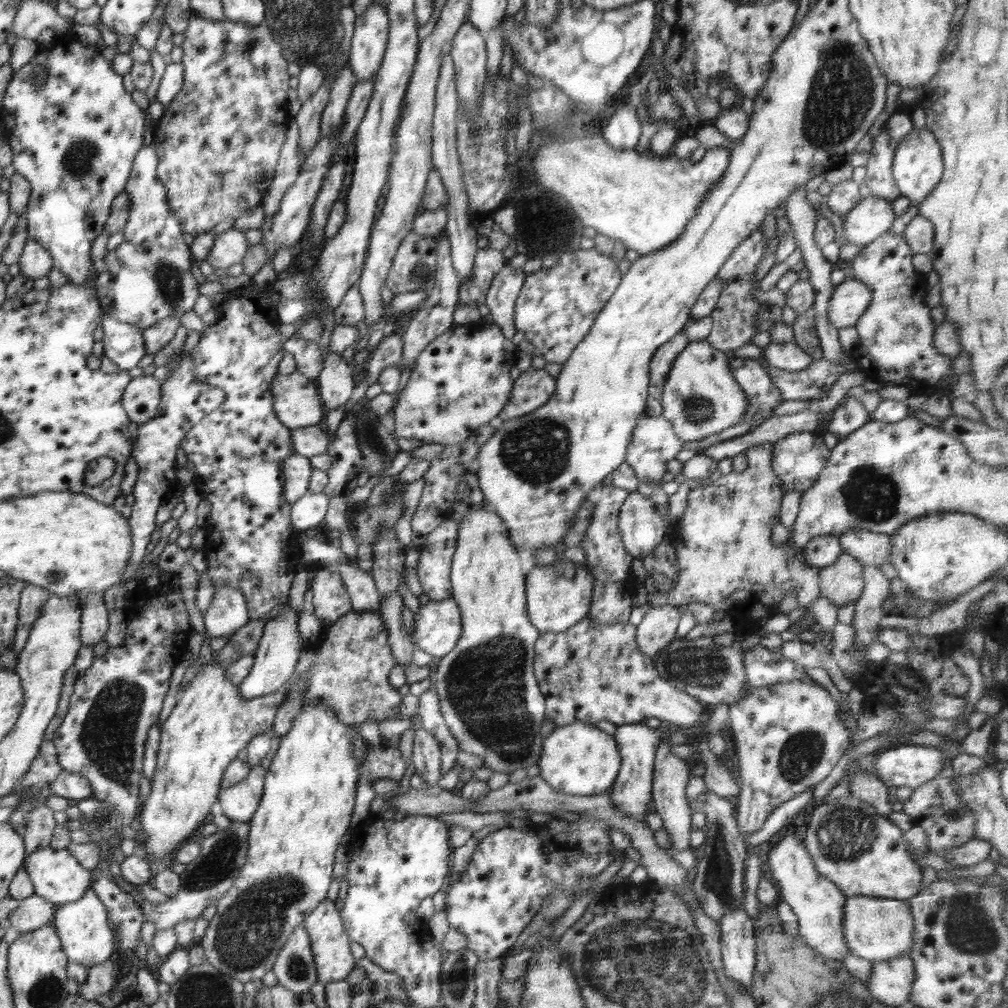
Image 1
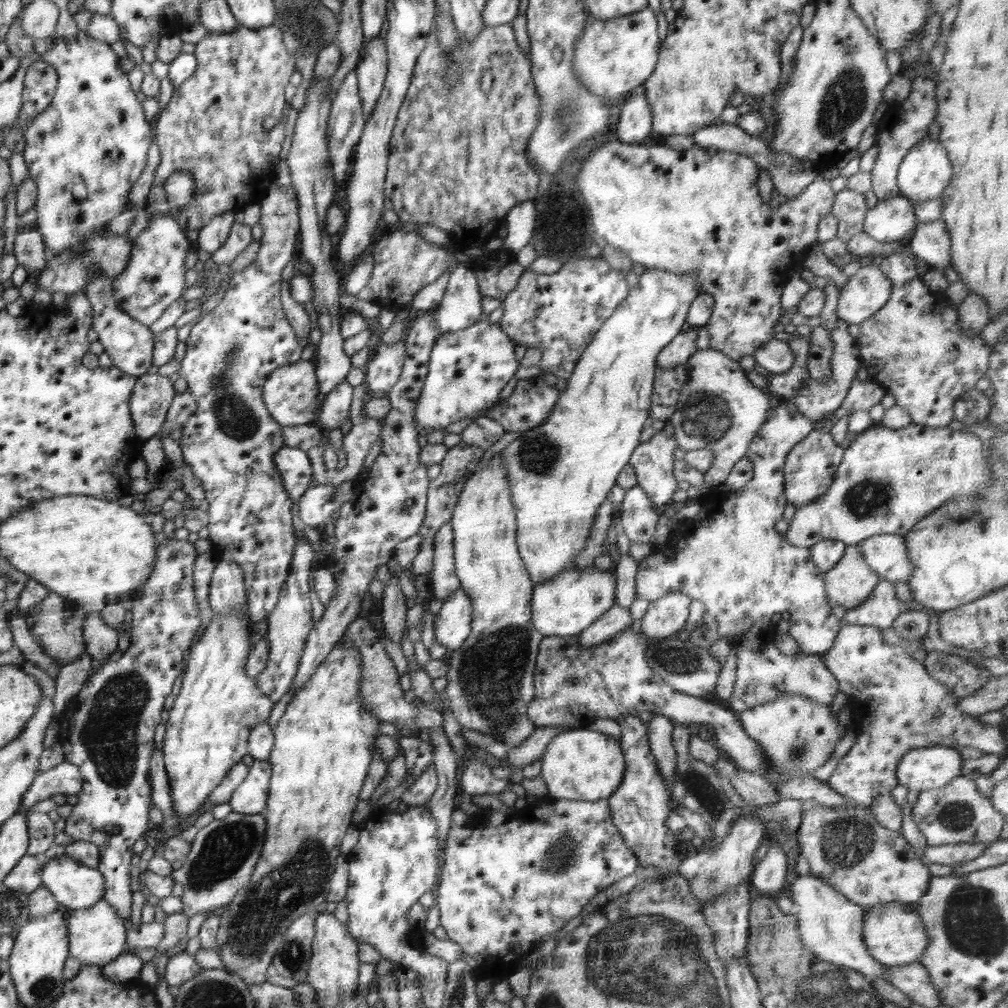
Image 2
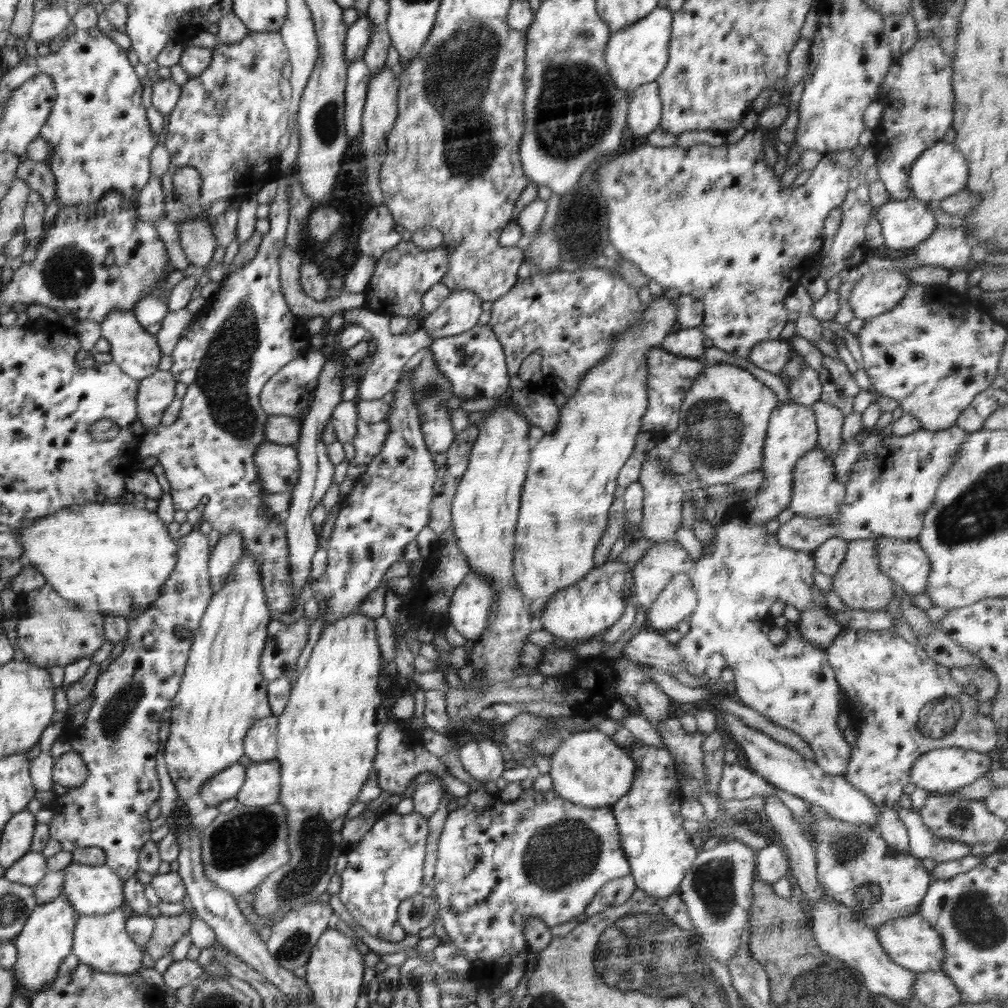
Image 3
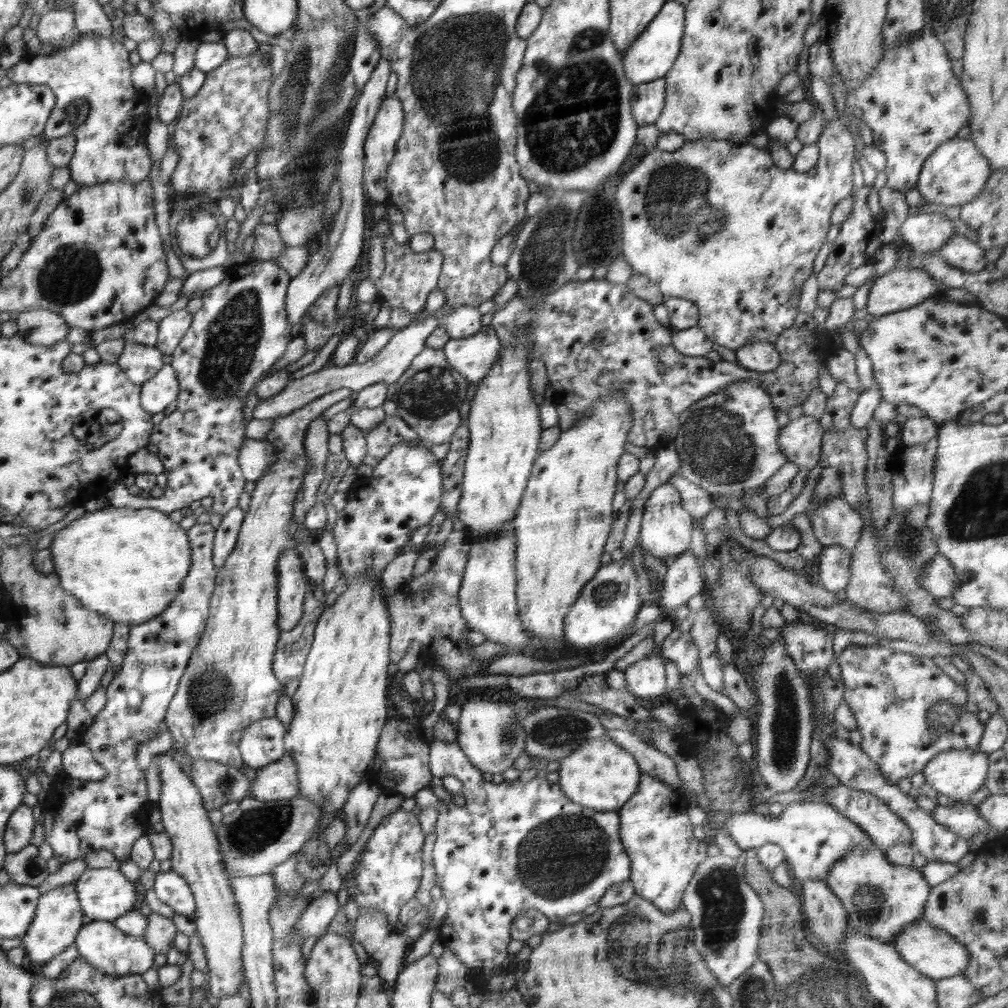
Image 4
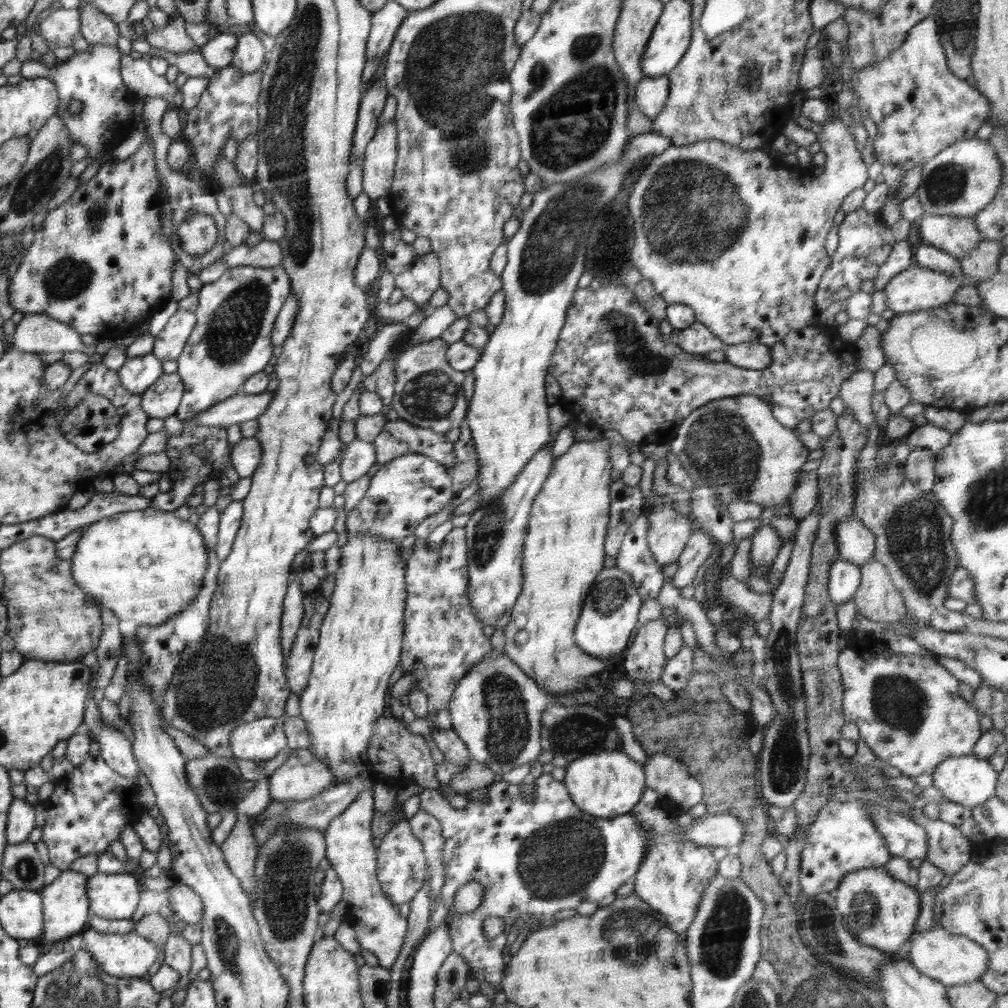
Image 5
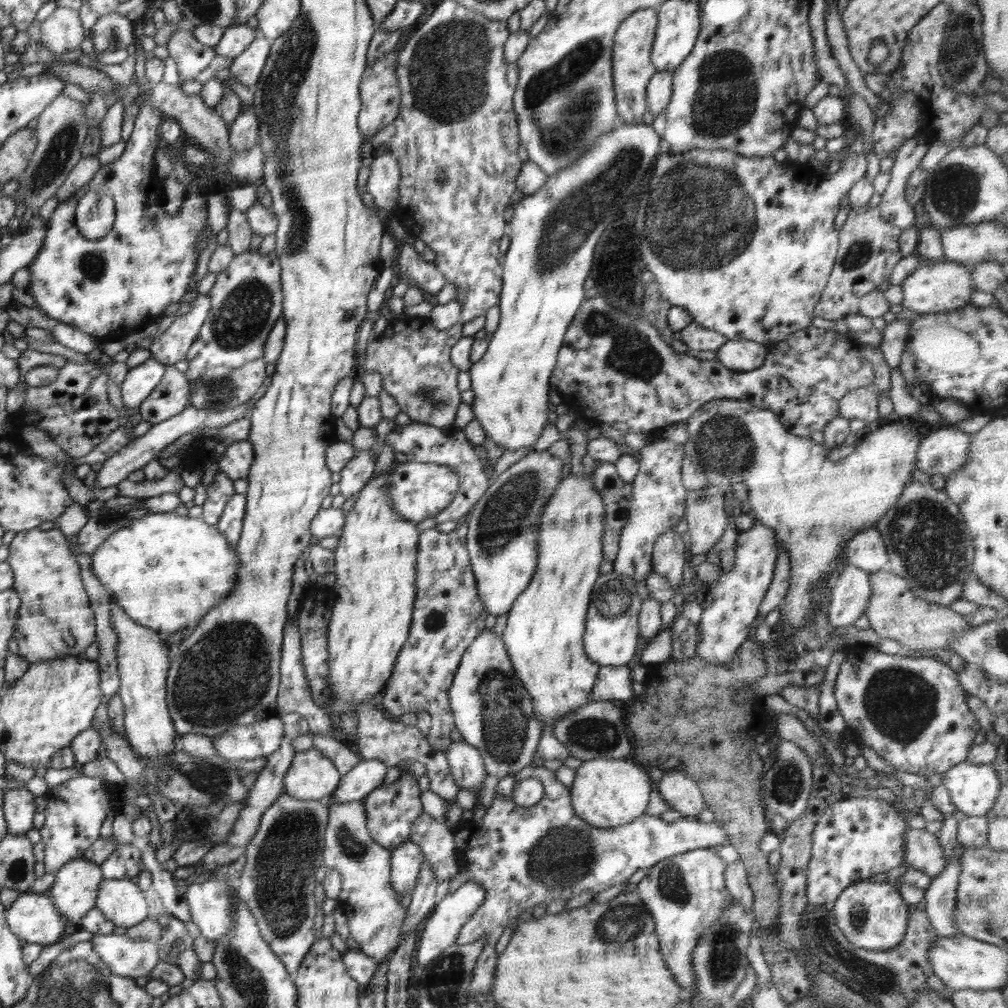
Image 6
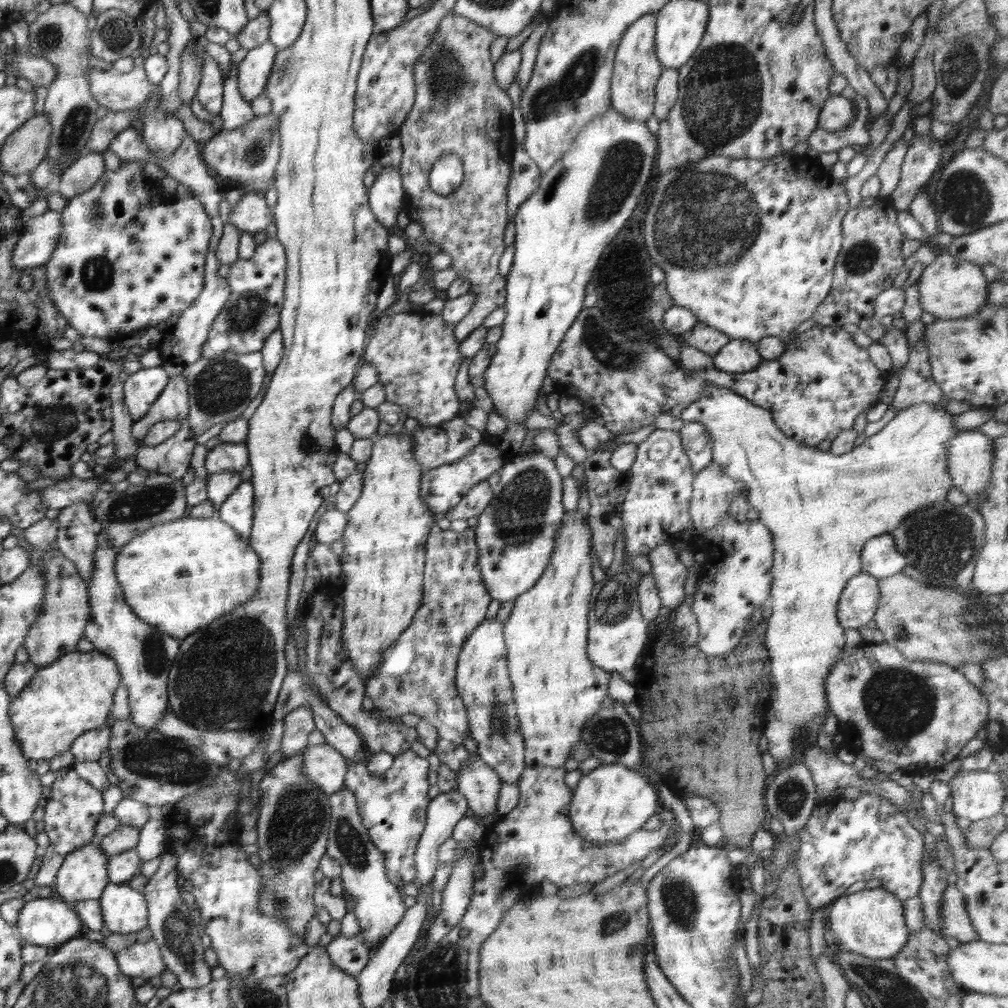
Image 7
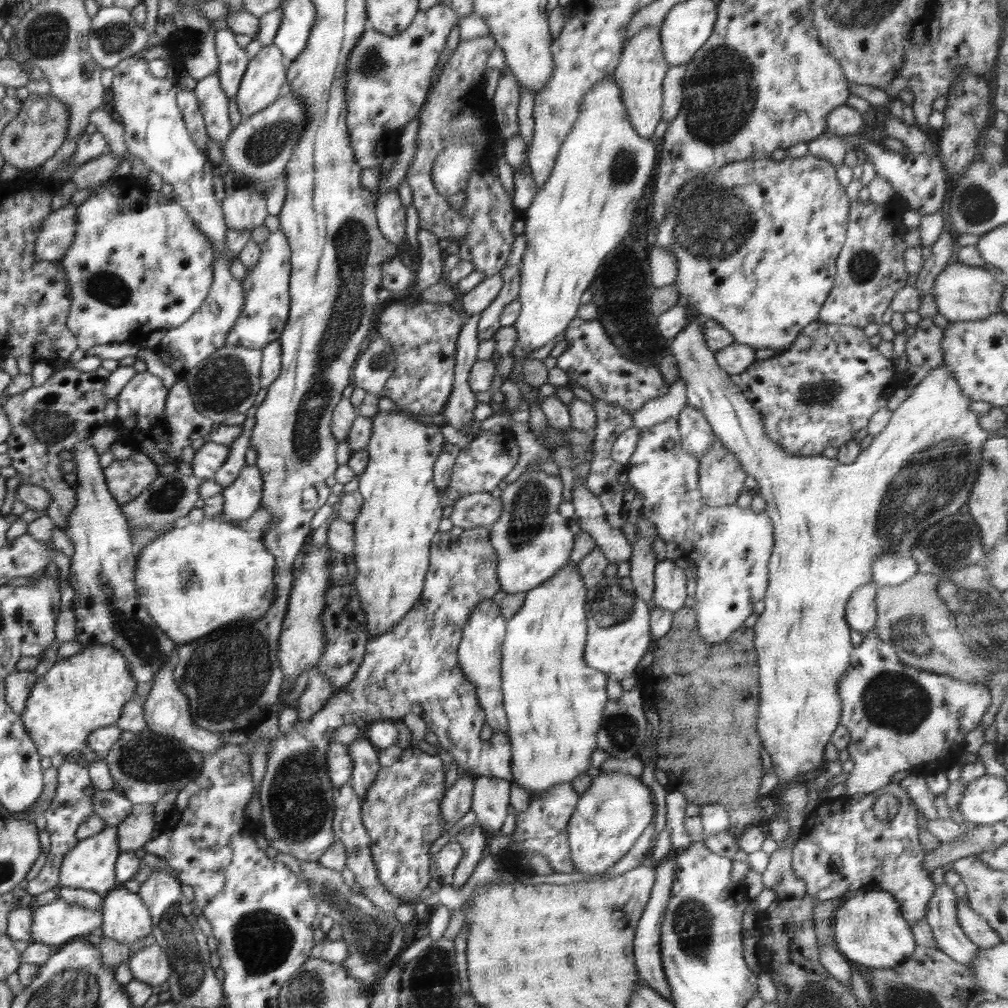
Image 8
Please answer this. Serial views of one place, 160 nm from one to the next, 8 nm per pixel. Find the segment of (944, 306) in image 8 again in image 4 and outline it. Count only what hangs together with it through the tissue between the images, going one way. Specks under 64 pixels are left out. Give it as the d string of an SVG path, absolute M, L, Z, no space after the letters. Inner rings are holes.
M898 267L874 282L865 308L867 314L879 317L909 309L937 293L938 287L928 273Z

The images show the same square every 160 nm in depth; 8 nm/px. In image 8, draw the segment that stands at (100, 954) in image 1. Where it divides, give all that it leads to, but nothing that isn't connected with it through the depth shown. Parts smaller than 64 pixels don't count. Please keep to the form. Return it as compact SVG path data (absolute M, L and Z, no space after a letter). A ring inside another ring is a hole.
M158 943L141 948L126 963L135 979L152 986L161 985L170 976L169 955Z

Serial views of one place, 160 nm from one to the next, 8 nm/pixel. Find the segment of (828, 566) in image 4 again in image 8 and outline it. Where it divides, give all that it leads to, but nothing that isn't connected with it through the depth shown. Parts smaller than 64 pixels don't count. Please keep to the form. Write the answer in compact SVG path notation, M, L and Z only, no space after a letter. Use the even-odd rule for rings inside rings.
M870 581L850 595L845 606L845 619L852 630L858 630L863 636L873 636L877 621L875 598L878 585Z

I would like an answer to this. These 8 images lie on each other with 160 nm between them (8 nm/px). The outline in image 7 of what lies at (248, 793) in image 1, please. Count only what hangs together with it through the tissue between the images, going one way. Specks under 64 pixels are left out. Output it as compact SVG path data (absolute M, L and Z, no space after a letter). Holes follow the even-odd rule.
M328 743L307 745L303 775L329 797L344 787L347 759Z

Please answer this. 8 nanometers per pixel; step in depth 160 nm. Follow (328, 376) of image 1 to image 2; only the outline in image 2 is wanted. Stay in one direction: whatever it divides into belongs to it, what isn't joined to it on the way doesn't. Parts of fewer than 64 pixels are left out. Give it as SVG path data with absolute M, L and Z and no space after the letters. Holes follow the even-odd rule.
M346 380L333 388L321 402L318 420L323 428L331 430L340 427L342 422L350 416L353 399L353 386Z

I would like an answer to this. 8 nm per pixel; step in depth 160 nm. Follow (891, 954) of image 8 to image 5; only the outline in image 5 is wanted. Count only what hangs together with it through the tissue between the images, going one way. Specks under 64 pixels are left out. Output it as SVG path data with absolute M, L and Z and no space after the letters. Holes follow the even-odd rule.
M868 867L848 872L839 881L835 891L838 912L844 917L843 925L861 943L886 953L896 952L915 932L921 893L915 886L893 877L885 867Z

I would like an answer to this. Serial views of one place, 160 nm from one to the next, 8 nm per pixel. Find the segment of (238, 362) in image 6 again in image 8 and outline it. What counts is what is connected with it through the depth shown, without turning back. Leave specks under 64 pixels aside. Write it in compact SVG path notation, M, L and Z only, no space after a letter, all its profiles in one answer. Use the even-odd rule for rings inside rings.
M282 231L271 232L268 236L268 240L261 244L261 256L260 260L248 270L242 287L244 288L245 303L241 310L241 315L238 315L237 322L233 324L233 327L226 334L227 346L244 346L244 348L250 349L264 349L268 344L279 340L279 336L282 334L286 321L289 315L289 279L291 276L291 251L288 239Z

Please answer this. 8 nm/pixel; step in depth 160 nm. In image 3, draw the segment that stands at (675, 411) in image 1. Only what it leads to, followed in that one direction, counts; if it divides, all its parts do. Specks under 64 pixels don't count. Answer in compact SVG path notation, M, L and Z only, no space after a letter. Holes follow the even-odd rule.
M722 362L705 364L701 375L686 391L679 412L679 425L675 430L680 436L678 451L690 457L693 462L692 473L700 479L696 482L698 488L726 484L741 474L761 470L769 418L779 403L774 392L747 369Z

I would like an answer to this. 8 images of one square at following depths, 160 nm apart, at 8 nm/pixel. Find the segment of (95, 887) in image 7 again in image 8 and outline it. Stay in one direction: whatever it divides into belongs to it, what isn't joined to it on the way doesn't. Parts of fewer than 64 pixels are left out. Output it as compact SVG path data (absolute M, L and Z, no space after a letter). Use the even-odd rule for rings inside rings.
M107 826L98 834L79 841L77 846L66 854L65 860L61 864L60 883L58 886L85 888L103 897L109 894L112 886L116 884L114 882L114 862L121 854L119 842L119 830L114 826Z

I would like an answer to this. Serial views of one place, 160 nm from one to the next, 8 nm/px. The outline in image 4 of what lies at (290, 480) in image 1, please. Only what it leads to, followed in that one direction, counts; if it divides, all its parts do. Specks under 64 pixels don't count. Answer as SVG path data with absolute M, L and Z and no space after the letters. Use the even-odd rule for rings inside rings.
M246 438L241 446L238 462L245 480L256 483L277 460L277 452L268 440Z

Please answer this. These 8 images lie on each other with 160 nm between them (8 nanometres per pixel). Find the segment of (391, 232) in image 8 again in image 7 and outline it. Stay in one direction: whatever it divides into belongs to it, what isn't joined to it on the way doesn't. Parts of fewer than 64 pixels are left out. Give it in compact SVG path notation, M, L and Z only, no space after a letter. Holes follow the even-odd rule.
M391 165L383 167L368 194L371 212L379 224L386 229L396 225L398 215L404 209L405 196L399 169Z

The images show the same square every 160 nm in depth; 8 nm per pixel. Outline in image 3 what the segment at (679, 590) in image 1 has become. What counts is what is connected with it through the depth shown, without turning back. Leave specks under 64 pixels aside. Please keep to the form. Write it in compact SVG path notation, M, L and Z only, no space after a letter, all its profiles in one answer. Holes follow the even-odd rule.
M794 402L779 403L772 411L767 426L761 466L764 481L758 493L754 498L728 510L728 518L715 527L714 538L711 543L703 545L702 555L697 562L690 558L678 542L652 544L633 568L629 592L638 605L648 609L667 587L669 580L675 574L685 572L697 594L697 609L691 614L690 629L675 645L683 656L687 671L692 675L701 675L710 656L719 653L732 669L736 696L741 699L740 703L760 712L772 723L800 735L814 751L813 761L825 774L843 776L848 772L852 747L837 728L836 722L839 712L842 711L838 697L839 684L825 652L841 633L842 627L825 611L825 598L821 590L814 585L813 553L780 546L775 535L766 532L765 529L768 521L777 518L780 512L789 507L794 488L794 465L804 453L817 444L817 436L816 417L811 407ZM778 601L784 602L785 606L794 606L802 613L797 623L788 621L783 627L788 637L783 643L776 645L768 640L768 632L773 626L773 618L769 614L770 606Z

